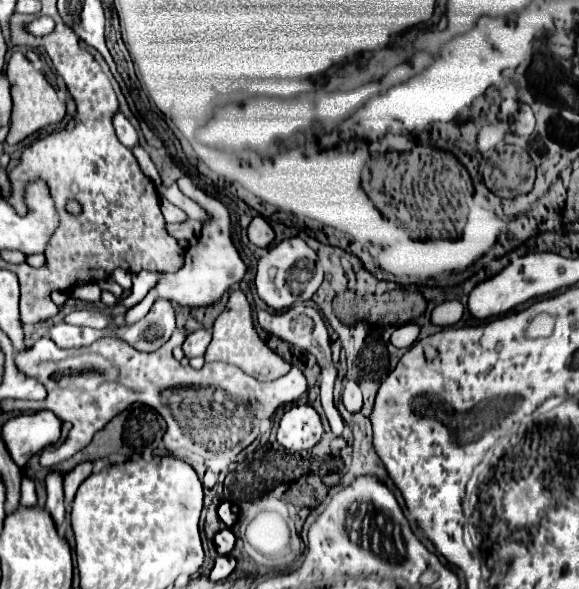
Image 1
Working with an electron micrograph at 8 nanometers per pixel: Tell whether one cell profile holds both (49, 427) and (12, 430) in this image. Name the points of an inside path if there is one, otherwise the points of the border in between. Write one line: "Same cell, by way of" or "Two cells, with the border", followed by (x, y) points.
Same cell, by way of (31, 429)

